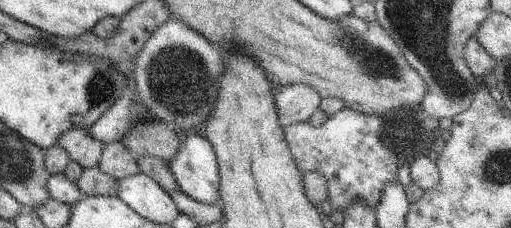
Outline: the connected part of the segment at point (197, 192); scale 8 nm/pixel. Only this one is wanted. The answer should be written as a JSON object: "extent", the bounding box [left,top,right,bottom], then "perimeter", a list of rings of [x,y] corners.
{"extent":[168,134,221,206],"perimeter":[[[188,134],[182,137],[182,142],[176,152],[176,156],[168,164],[178,186],[186,196],[192,200],[207,204],[208,206],[221,205],[221,196],[219,194],[220,172],[217,162],[216,152],[210,140],[198,134]]]}

